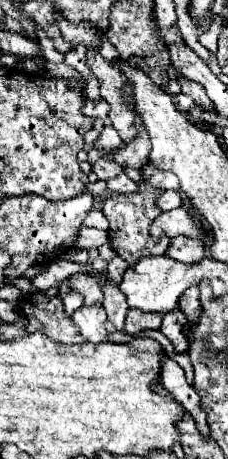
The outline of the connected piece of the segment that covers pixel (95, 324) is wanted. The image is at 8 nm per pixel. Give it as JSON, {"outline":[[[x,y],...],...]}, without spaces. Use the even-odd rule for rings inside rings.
{"outline":[[[94,305],[94,307],[80,307],[74,315],[72,315],[74,325],[78,327],[78,333],[90,341],[90,343],[102,343],[106,341],[106,311],[102,309],[102,305]]]}

